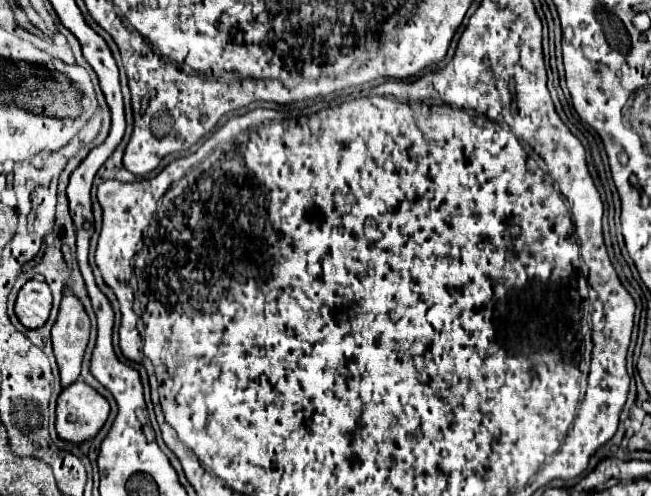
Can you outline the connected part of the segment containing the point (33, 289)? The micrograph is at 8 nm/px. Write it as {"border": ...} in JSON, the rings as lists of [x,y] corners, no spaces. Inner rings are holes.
{"border":[[[31,279],[27,281],[15,301],[15,313],[27,329],[41,327],[51,311],[51,291],[45,287],[45,281]]]}

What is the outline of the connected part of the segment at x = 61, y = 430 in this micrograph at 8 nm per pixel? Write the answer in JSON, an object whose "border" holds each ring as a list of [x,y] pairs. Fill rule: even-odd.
{"border":[[[75,381],[57,399],[55,429],[61,439],[83,443],[97,435],[109,417],[109,403],[91,385]]]}

